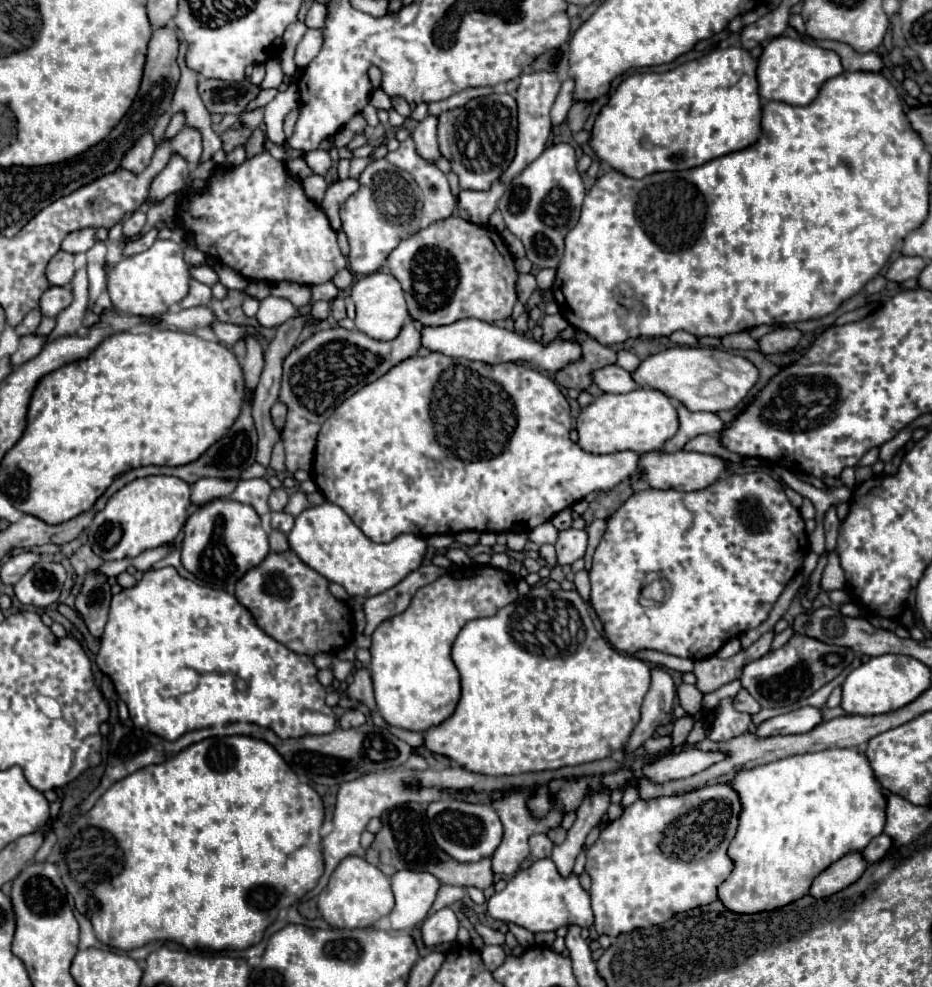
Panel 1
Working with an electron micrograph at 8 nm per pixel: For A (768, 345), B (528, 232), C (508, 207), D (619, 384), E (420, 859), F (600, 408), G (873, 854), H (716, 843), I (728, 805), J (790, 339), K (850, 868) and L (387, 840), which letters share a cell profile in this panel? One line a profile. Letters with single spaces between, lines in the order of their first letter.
A J
B C
D
E L
F
G
H I
K

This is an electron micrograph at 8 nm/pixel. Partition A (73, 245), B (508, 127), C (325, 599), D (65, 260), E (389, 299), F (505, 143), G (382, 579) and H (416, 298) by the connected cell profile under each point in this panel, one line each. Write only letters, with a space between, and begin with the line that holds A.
A
B F
C
D
E
G
H

